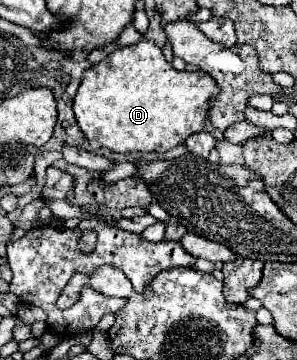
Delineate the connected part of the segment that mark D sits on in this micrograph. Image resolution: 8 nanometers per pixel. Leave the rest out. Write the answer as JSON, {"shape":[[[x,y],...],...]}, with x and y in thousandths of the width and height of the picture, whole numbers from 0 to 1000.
{"shape":[[[468,114],[455,125],[401,131],[367,147],[347,169],[300,186],[279,203],[279,225],[246,275],[246,308],[266,358],[286,369],[300,392],[327,392],[333,403],[387,419],[387,425],[441,425],[441,419],[535,419],[556,425],[589,403],[616,397],[636,375],[684,364],[697,325],[697,281],[731,264],[731,231],[697,203],[636,203],[589,197],[576,175],[556,169],[542,136],[515,114]]]}

